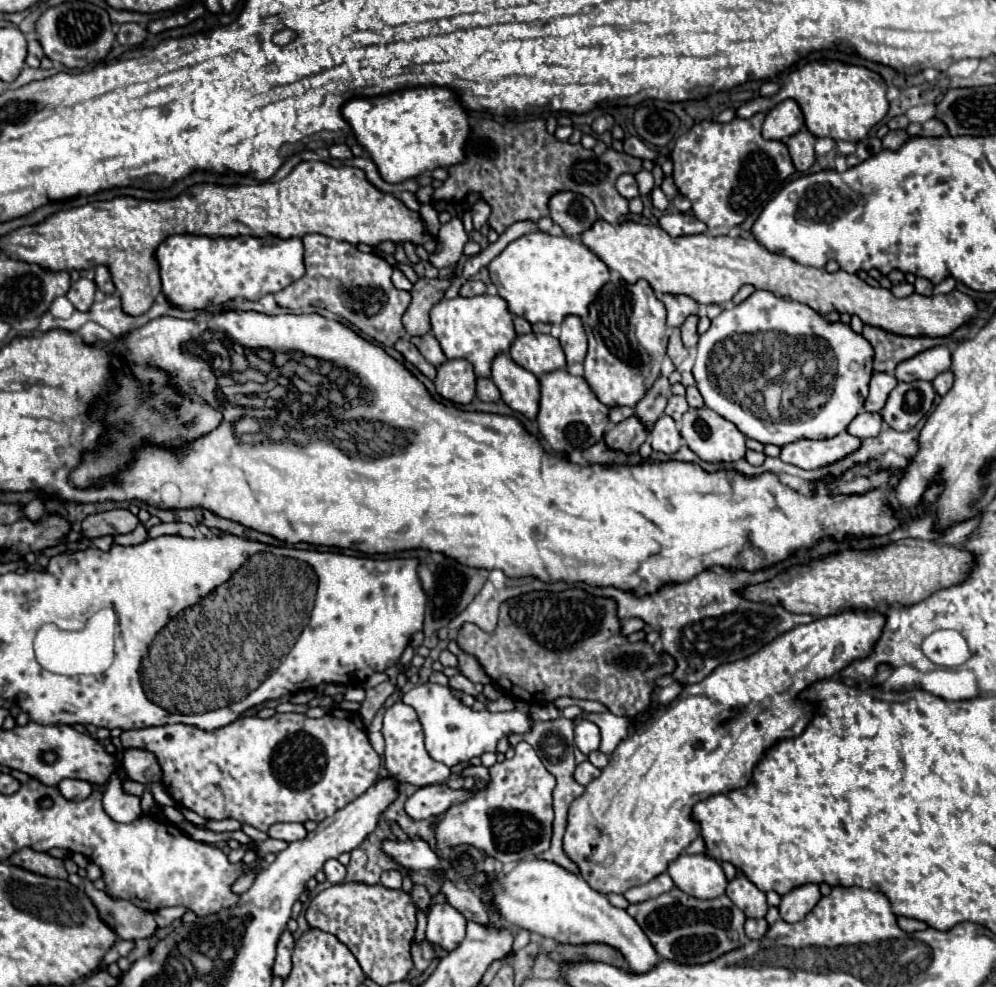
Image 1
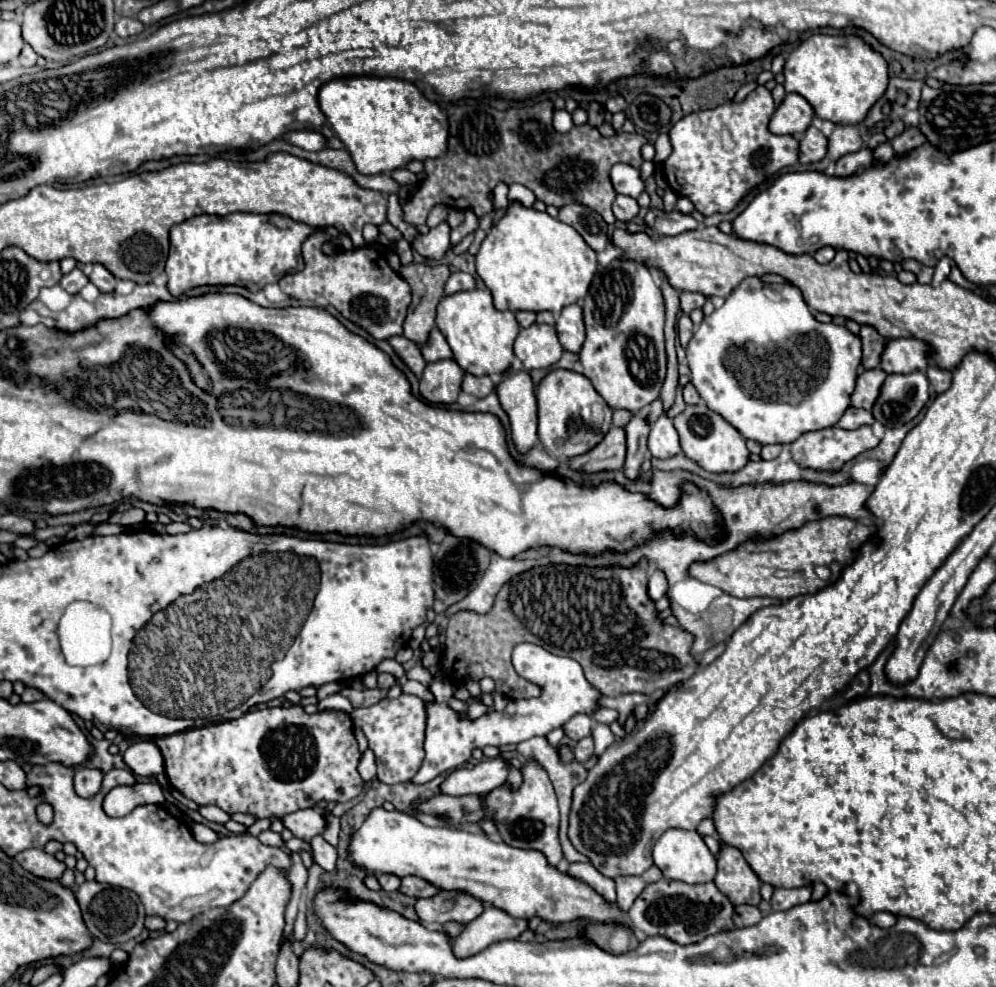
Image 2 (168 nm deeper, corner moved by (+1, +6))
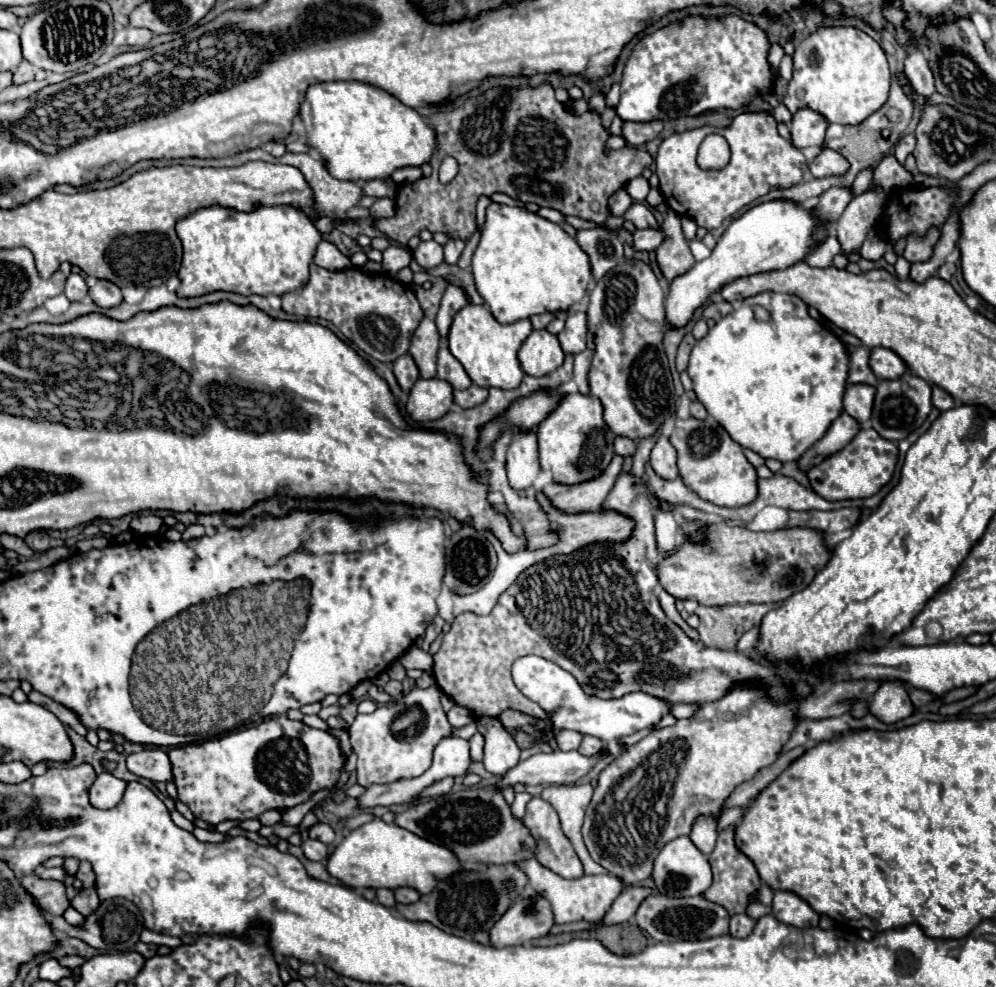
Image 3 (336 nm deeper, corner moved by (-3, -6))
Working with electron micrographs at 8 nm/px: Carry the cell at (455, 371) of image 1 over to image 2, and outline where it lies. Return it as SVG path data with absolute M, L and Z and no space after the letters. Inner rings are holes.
M440 360L426 366L420 378L420 394L430 404L452 404L458 400L464 370L456 360Z

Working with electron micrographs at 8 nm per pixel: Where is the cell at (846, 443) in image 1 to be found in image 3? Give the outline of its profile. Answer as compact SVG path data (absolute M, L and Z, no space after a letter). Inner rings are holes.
M860 428L854 440L834 456L826 458L820 466L808 472L808 480L822 498L826 500L852 500L852 498L868 498L874 496L884 484L890 482L894 468L898 462L898 446L890 440L884 440L872 428Z

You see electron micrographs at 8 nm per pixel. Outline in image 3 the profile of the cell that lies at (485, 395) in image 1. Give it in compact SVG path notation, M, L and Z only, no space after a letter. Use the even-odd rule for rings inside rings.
M472 384L466 390L456 390L454 392L454 404L458 404L460 408L474 408L474 406L482 404L486 400L486 396L488 396L486 388L480 388L480 386Z

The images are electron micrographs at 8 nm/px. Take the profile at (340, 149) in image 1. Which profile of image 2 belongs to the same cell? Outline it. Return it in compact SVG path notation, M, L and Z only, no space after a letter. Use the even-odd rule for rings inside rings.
M290 132L284 138L290 140L294 146L300 146L310 152L318 152L320 148L326 148L326 144L328 144L328 140L318 132Z

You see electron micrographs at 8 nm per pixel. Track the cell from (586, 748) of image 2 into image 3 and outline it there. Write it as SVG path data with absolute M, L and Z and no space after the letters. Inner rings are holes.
M584 736L578 752L584 754L584 756L592 756L592 754L596 754L600 748L602 748L602 740L596 740L594 736Z

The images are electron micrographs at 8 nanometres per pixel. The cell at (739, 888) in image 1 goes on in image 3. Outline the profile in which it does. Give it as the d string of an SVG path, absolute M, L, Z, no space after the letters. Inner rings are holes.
M728 826L724 832L718 834L718 842L716 848L712 852L712 858L708 856L708 862L712 866L712 874L714 874L714 882L708 888L708 892L704 892L702 896L706 900L712 900L714 904L720 904L722 908L726 908L730 914L740 914L746 910L746 906L754 900L756 890L762 886L760 876L752 864L752 860L740 852L734 844L734 826Z

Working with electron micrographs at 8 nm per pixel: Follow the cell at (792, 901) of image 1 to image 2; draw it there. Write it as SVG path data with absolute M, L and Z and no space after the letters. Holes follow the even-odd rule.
M800 886L800 888L776 888L774 896L770 900L772 910L788 910L796 904L804 904L808 902L812 896L812 888L810 886Z

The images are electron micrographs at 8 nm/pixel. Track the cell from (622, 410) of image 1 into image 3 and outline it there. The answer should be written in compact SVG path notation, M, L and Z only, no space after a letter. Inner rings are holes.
M616 438L616 442L614 442L614 450L616 450L618 456L628 458L628 456L634 456L634 452L636 452L636 444L634 444L632 440L628 440L628 438Z

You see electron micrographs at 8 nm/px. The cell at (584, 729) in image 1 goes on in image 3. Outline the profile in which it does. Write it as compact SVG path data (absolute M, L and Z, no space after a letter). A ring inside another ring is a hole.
M560 730L556 732L556 744L560 750L576 750L582 742L582 734L580 732L572 732L572 730Z

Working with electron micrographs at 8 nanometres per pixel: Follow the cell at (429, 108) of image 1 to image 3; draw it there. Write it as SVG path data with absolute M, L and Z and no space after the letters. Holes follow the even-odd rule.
M316 82L300 104L306 144L314 148L338 180L386 178L402 166L422 166L430 160L436 140L422 116L392 94L364 82Z

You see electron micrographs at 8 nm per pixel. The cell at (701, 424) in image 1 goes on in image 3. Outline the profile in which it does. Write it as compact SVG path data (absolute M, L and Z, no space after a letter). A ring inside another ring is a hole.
M714 418L676 420L670 444L678 452L680 478L702 500L730 508L740 508L756 500L756 468L746 460L742 446L736 444Z

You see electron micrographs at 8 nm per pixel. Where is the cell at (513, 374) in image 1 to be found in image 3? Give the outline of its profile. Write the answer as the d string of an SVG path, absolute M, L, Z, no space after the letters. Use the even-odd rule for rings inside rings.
M514 432L506 452L508 482L514 490L526 490L532 486L540 472L538 444L534 432Z

